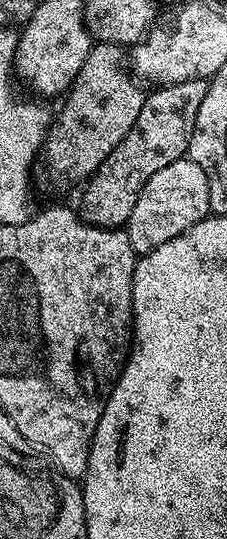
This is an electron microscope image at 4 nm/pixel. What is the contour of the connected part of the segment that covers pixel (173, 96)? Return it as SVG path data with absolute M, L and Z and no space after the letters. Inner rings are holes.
M190 78L172 86L161 86L144 97L141 114L133 124L133 128L105 156L105 160L86 179L83 199L77 205L77 213L90 226L100 226L106 230L118 230L126 227L129 216L133 216L133 204L137 204L137 196L141 196L141 188L165 164L173 164L188 153L191 135L195 133L195 117L201 108L201 100L205 100L207 82L202 78Z

